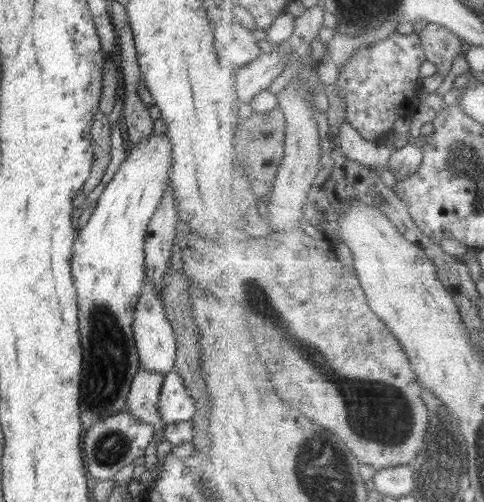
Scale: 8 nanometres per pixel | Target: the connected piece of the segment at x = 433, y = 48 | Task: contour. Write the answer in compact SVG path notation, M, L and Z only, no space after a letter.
M430 23L421 35L428 61L437 66L445 77L453 69L455 59L463 53L465 40L449 28Z

